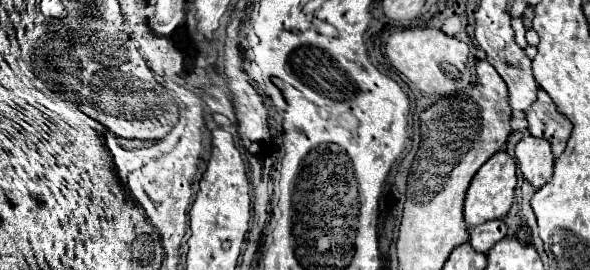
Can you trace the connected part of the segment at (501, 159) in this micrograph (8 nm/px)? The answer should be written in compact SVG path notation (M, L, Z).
M505 151L495 153L473 177L467 197L465 197L465 221L469 225L481 225L491 219L503 219L513 203L513 191L517 185L517 165L513 157L509 157Z

